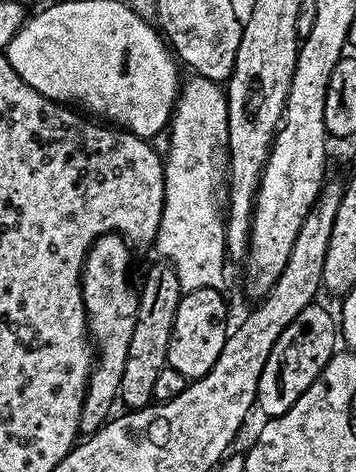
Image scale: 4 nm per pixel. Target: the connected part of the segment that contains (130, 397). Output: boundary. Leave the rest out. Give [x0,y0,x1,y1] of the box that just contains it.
[119,259,182,410]

